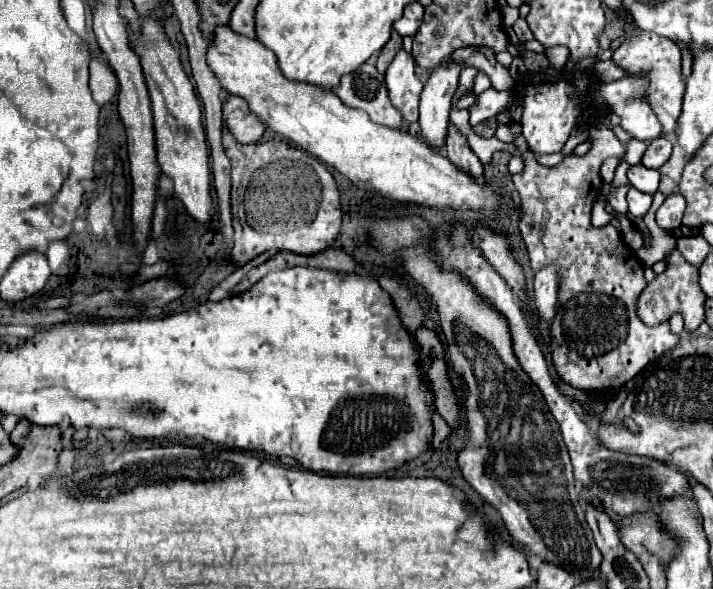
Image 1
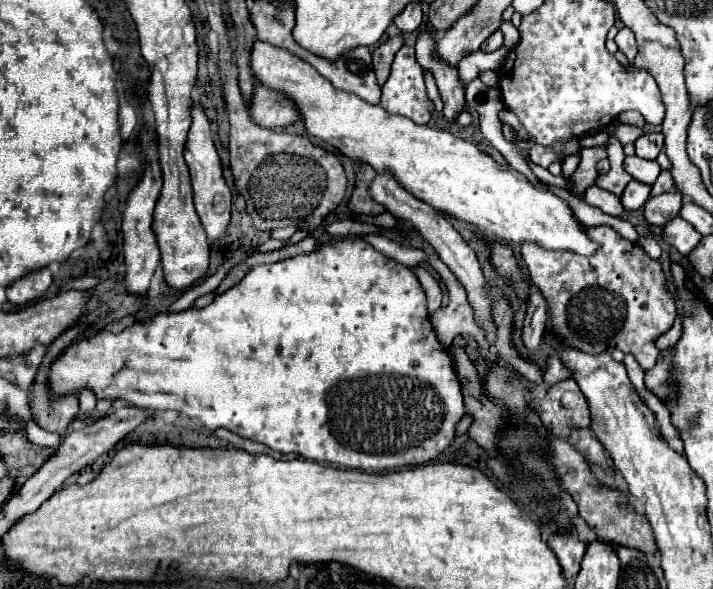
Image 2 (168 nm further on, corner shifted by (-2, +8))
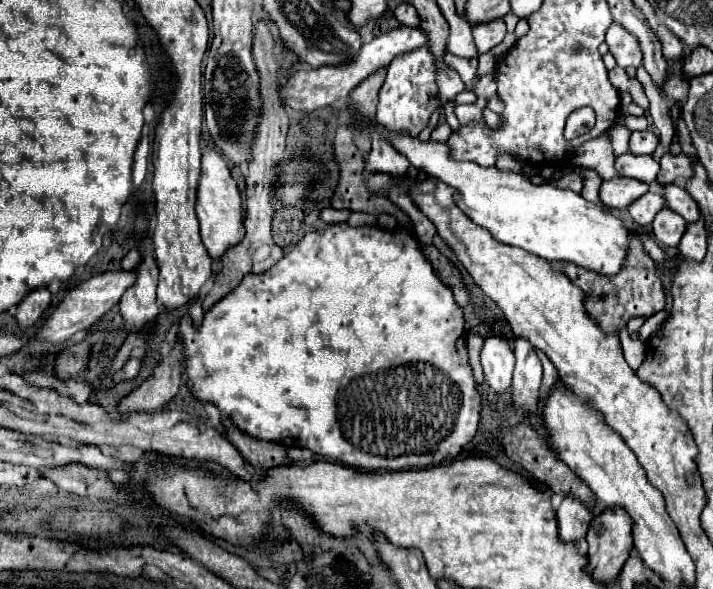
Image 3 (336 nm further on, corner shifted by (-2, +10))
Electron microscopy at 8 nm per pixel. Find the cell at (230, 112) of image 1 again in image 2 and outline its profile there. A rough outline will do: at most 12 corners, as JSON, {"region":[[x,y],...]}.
{"region":[[255,87],[251,119],[267,129],[301,119],[285,93]]}

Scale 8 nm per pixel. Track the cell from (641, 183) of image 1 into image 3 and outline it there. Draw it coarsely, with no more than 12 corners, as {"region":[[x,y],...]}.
{"region":[[625,153],[615,169],[621,177],[653,183],[659,163],[651,155]]}

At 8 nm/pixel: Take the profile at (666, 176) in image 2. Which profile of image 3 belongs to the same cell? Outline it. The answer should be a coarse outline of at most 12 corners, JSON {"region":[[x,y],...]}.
{"region":[[663,155],[659,185],[689,179],[691,161],[685,155]]}

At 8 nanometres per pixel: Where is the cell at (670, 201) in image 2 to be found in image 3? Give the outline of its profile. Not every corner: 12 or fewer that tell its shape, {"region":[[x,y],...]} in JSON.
{"region":[[645,193],[629,213],[637,225],[651,225],[665,207],[661,193]]}

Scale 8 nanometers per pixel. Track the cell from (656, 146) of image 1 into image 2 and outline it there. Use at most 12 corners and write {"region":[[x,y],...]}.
{"region":[[661,133],[635,141],[637,157],[655,159],[663,149]]}

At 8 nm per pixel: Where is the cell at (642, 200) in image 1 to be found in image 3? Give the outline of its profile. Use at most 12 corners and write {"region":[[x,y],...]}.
{"region":[[615,177],[603,181],[601,201],[627,209],[649,191],[643,181]]}

